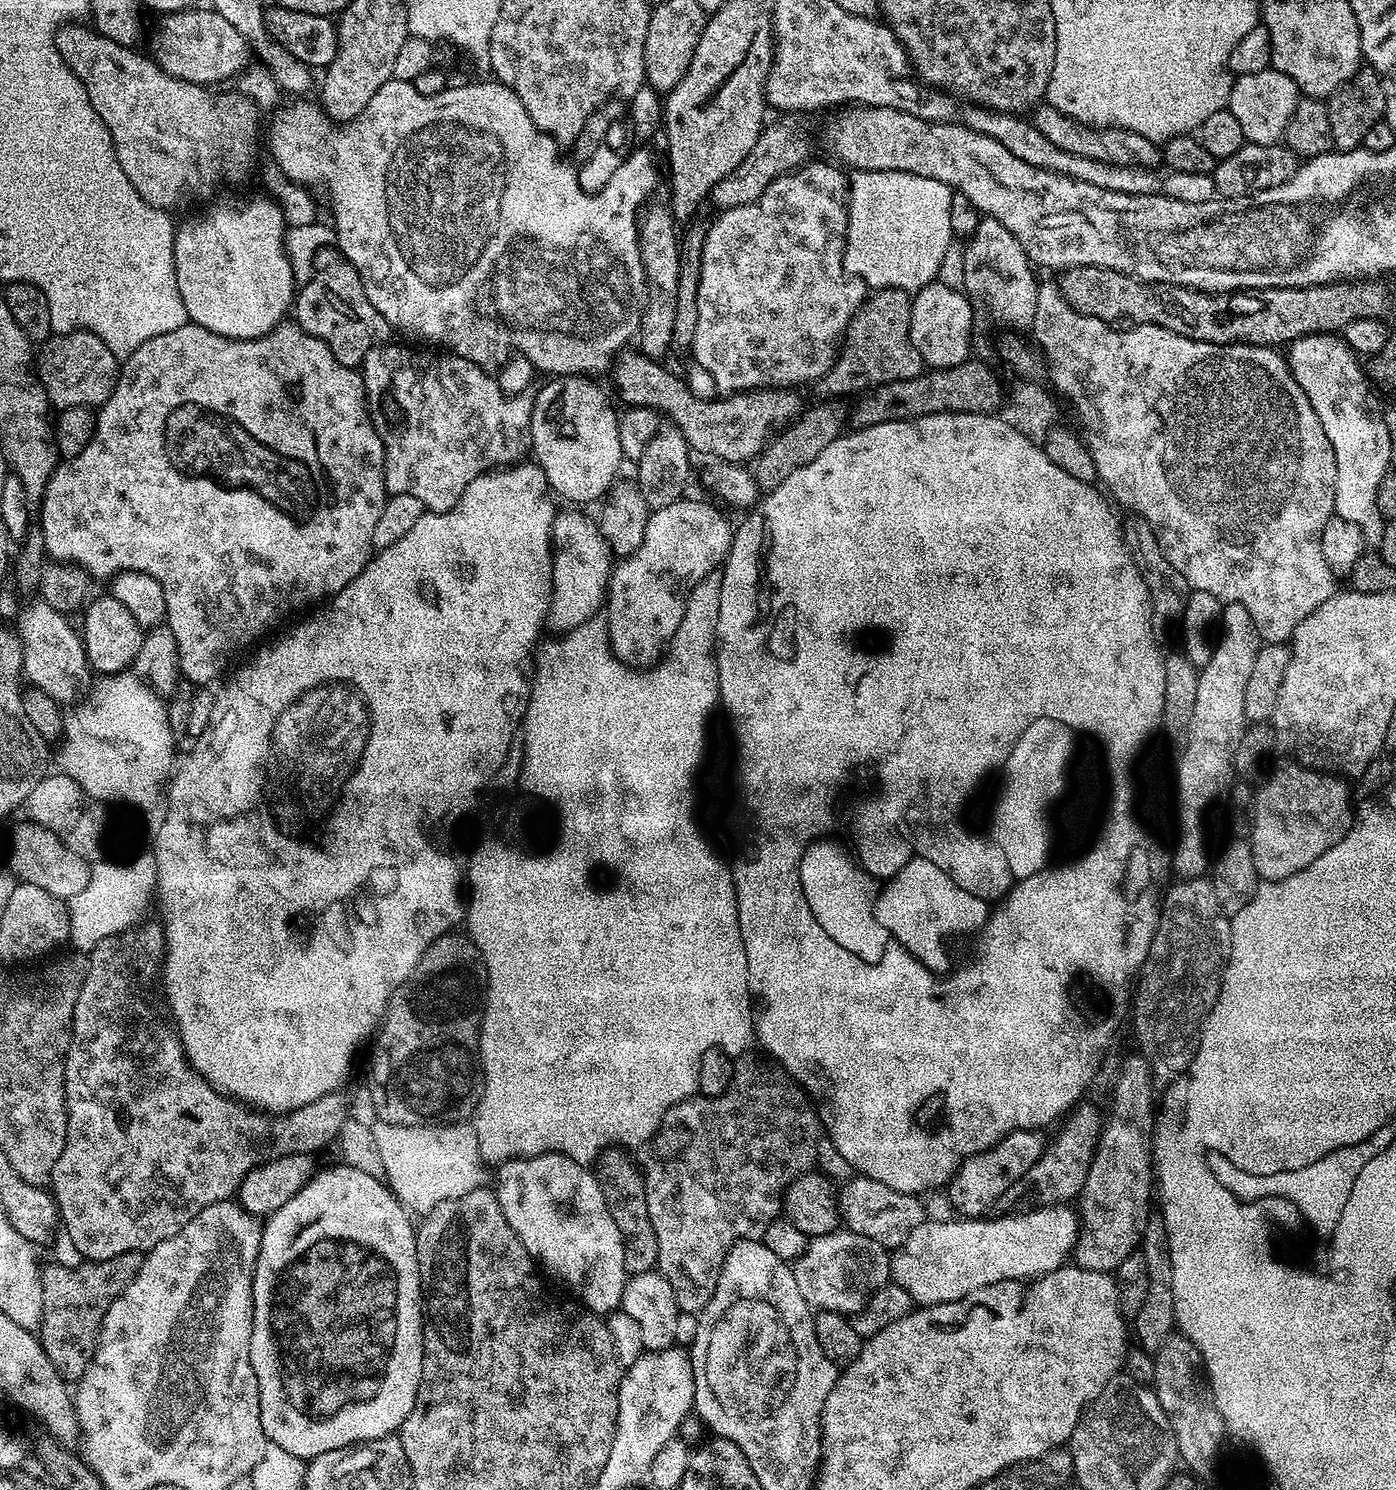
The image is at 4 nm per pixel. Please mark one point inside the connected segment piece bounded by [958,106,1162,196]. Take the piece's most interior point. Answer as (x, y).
(1021, 137)

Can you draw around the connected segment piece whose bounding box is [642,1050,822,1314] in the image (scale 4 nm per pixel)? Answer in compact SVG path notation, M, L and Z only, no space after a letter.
M748 1050L740 1054L744 1056L735 1057L732 1080L722 1095L689 1096L666 1110L658 1130L643 1149L646 1210L650 1210L654 1238L658 1238L656 1268L670 1282L681 1312L704 1311L733 1244L737 1240L760 1240L766 1226L781 1215L784 1189L801 1172L816 1168L822 1125L809 1093L779 1064L754 1053Z

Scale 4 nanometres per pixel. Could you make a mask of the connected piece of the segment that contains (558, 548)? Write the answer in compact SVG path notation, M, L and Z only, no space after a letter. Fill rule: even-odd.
M574 510L578 512L560 512L555 513L553 522L552 522L552 601L548 607L548 618L547 623L549 625L553 624L557 629L557 633L563 634L570 631L572 628L577 628L582 626L582 622L586 622L592 616L597 615L601 611L602 605L605 603L606 597L608 595L608 582L612 579L612 569L614 567L614 557L612 555L611 548L608 547L606 538L603 533L600 532L599 523L595 519L592 520L587 516L586 511L584 510Z

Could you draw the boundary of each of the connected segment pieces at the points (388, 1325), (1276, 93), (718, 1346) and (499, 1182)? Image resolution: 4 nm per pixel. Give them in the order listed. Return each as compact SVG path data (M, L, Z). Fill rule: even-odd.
M337 1163L337 1168L328 1168L317 1171L313 1179L308 1181L306 1186L302 1186L302 1190L298 1190L298 1194L294 1194L294 1198L290 1198L290 1202L286 1202L286 1206L282 1206L278 1211L267 1217L266 1223L263 1225L260 1233L260 1249L258 1250L258 1258L256 1259L256 1269L252 1275L252 1302L257 1309L264 1308L264 1324L260 1322L253 1323L250 1330L250 1366L254 1366L254 1378L258 1378L258 1402L260 1403L260 1417L262 1418L262 1430L264 1437L271 1443L282 1446L282 1450L290 1450L290 1454L300 1456L308 1462L313 1456L325 1454L326 1451L338 1450L339 1448L347 1448L355 1445L357 1442L378 1439L380 1437L393 1435L399 1431L402 1422L406 1420L410 1411L414 1406L414 1399L417 1398L418 1384L421 1382L422 1376L422 1358L424 1357L424 1309L423 1309L423 1288L421 1286L421 1272L417 1260L417 1244L416 1234L414 1231L414 1220L410 1215L408 1208L404 1207L397 1199L395 1193L392 1192L388 1184L384 1180L375 1180L370 1178L370 1174L362 1174L362 1170L354 1170L349 1164ZM384 1388L384 1396L376 1396L376 1400L372 1400L372 1404L361 1405L360 1402L368 1402L374 1394L382 1392Z
M1270 66L1258 74L1236 76L1232 81L1227 109L1238 118L1247 143L1279 144L1283 141L1286 126L1301 98L1302 93L1296 83Z
M738 1296L732 1300L732 1310L728 1316L716 1316L710 1324L699 1324L698 1342L691 1345L690 1355L692 1364L700 1364L702 1374L710 1376L710 1384L716 1390L718 1398L728 1408L738 1408L742 1412L746 1410L762 1410L772 1404L776 1404L790 1380L792 1372L792 1352L790 1348L796 1348L792 1332L782 1316L782 1310L772 1304L768 1298L762 1296ZM784 1376L784 1388L776 1388L776 1382Z
M547 1152L541 1156L525 1156L518 1160L507 1160L499 1165L494 1183L494 1191L506 1214L506 1222L518 1234L522 1246L531 1254L532 1259L544 1264L560 1280L572 1287L571 1295L584 1307L597 1314L611 1314L620 1308L624 1293L624 1243L614 1218L602 1198L600 1183L585 1165L574 1162L558 1152Z

